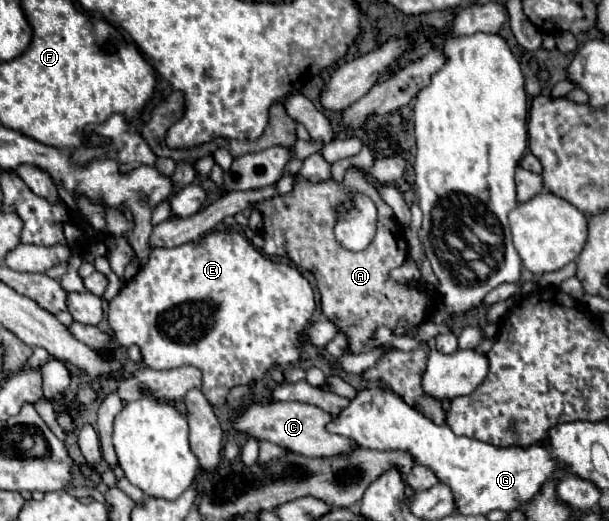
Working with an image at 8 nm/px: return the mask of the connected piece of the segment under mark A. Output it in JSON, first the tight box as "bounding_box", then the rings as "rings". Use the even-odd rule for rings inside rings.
{"bounding_box":[253,156,429,354],"rings":[[[293,156],[283,170],[295,178],[291,192],[285,196],[273,196],[253,206],[263,216],[263,252],[269,256],[287,256],[295,264],[315,274],[323,314],[349,336],[349,350],[353,354],[363,352],[367,340],[373,336],[379,324],[393,328],[399,318],[407,318],[411,326],[421,324],[421,320],[427,318],[429,300],[409,284],[387,282],[389,270],[401,266],[408,255],[406,238],[403,238],[403,230],[399,228],[391,206],[379,196],[377,188],[367,182],[365,176],[361,176],[357,168],[349,168],[345,172],[343,184],[335,184],[333,180],[309,184],[299,174],[301,164],[303,162]],[[355,192],[367,194],[377,204],[377,234],[369,248],[361,252],[349,252],[341,248],[333,236],[333,224],[337,216],[335,206],[347,198],[353,198]]]}

